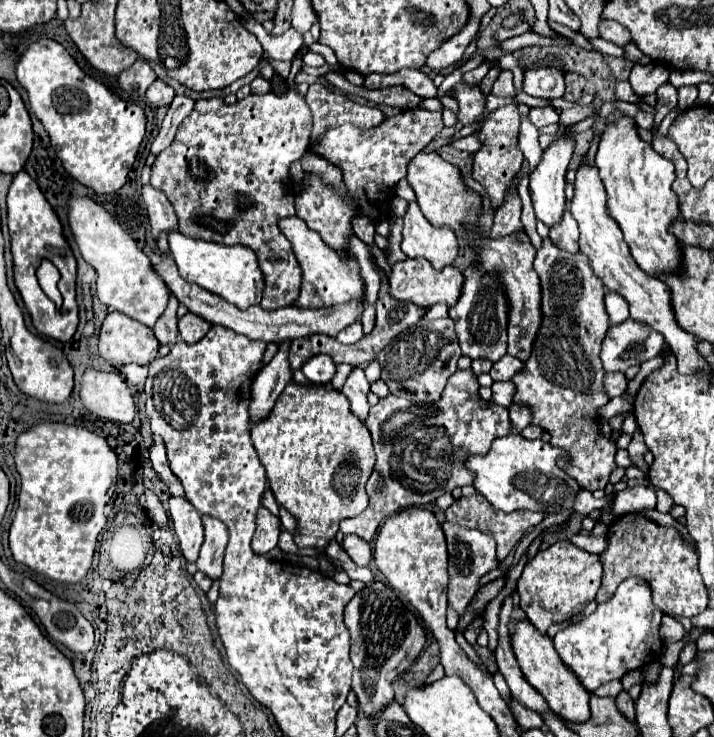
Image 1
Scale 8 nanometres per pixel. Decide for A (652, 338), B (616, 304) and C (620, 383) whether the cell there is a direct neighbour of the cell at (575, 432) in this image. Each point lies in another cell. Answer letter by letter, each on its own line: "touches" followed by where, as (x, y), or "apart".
A: touches (600, 350)
B: touches (606, 308)
C: touches (604, 387)

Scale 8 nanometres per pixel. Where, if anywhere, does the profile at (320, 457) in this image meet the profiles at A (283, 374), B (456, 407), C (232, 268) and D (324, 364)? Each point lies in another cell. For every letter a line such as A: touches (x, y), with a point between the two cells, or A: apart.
A: touches (276, 402)
B: touches (367, 479)
C: apart
D: touches (320, 384)

